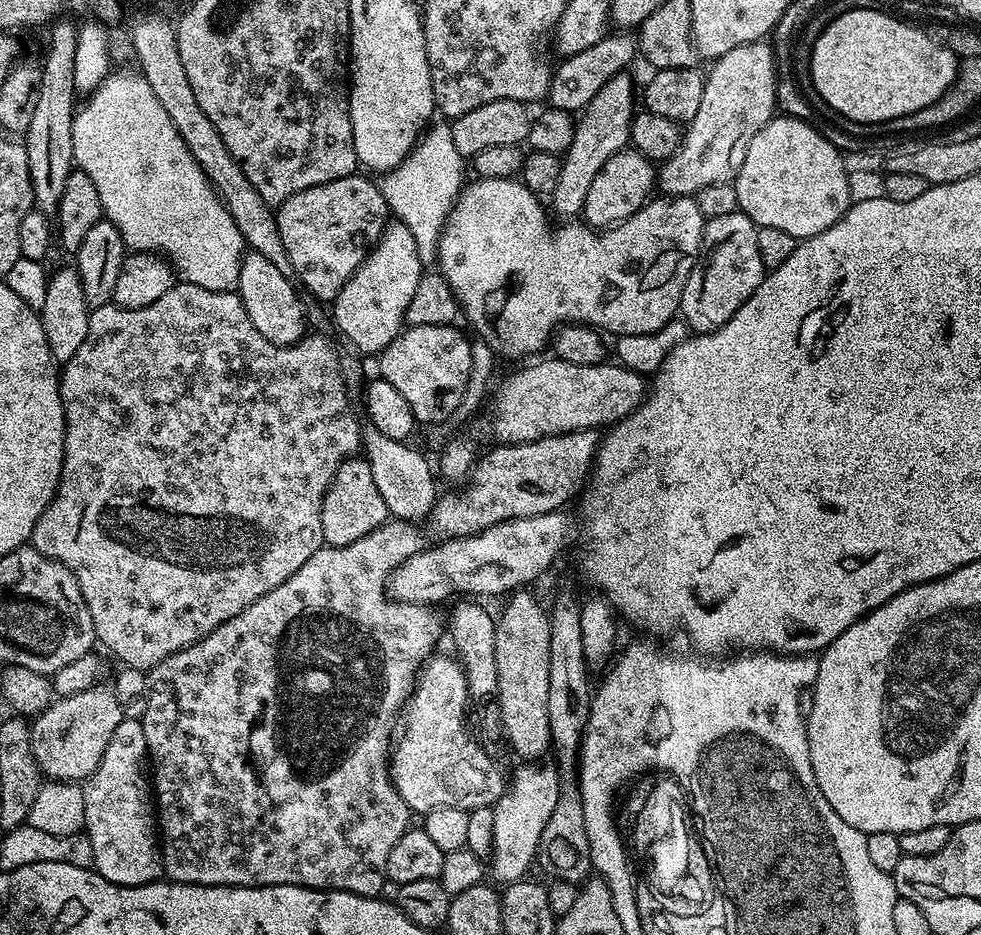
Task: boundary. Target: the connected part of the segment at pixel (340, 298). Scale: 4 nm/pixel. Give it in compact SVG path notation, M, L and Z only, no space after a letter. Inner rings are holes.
M389 222L384 226L384 232L379 240L372 245L365 255L358 270L342 286L342 290L336 295L331 305L332 316L336 319L336 328L357 348L360 352L372 352L379 354L383 348L390 346L394 338L399 336L406 324L408 306L420 285L422 275L422 261L418 255L418 248L414 242L414 236L406 226L399 222Z

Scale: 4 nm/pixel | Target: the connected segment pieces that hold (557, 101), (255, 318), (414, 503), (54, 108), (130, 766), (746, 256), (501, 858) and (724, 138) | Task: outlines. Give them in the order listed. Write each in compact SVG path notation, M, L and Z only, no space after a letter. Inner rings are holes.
M616 30L611 34L604 35L594 46L590 46L586 50L582 50L573 56L563 57L559 62L560 65L555 65L552 68L552 81L548 87L548 94L546 97L547 103L551 107L558 110L566 110L573 114L579 114L584 111L585 106L590 102L590 98L594 96L605 85L610 78L617 75L617 73L627 69L628 63L632 59L637 59L638 56L638 36L632 30Z
M251 250L245 251L244 259L240 262L238 295L246 306L246 314L250 314L250 322L254 322L254 330L258 330L266 342L290 348L306 335L304 308L300 305L301 293L298 288L296 293L295 287L297 285L289 276L282 274L282 270L278 270L270 258L262 258L262 254Z
M371 426L365 427L362 432L362 456L370 466L370 474L374 474L374 486L378 486L382 502L386 502L389 517L409 522L427 521L438 499L437 477L433 465L431 468L427 458L410 445L402 440L386 438L386 434Z
M70 18L57 19L50 27L46 56L41 63L37 108L24 133L27 164L30 166L31 188L35 207L45 213L55 213L65 190L66 180L74 170L73 118L76 110L74 86L74 55L79 27Z
M139 718L118 722L102 762L83 781L86 818L84 832L92 847L95 871L112 884L142 886L154 884L162 876L162 849L158 843L158 816L150 787L150 761L146 733Z
M744 212L709 216L704 221L700 257L696 259L695 271L690 282L682 286L679 315L693 333L718 330L758 290L764 281L766 269L762 254L758 254L757 224Z
M528 762L510 776L506 791L492 808L494 814L494 842L492 843L492 872L507 886L515 880L523 880L529 875L528 867L533 867L537 859L539 836L547 819L558 802L560 782L555 767L536 768L535 763Z
M757 42L743 44L730 54L722 54L707 69L702 90L702 103L698 106L698 114L687 121L682 132L680 149L670 159L663 161L658 168L658 188L665 197L690 196L711 184L727 184L735 181L738 170L742 166L742 158L746 154L746 146L750 146L750 138L762 130L769 120L773 119L777 111L776 106L776 78L778 64L774 59L774 52L767 48L767 43Z

